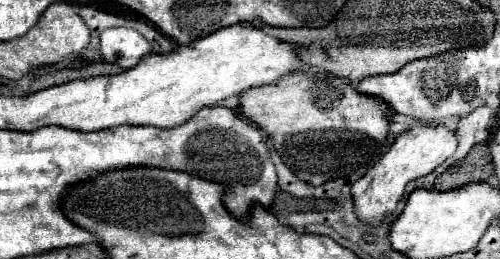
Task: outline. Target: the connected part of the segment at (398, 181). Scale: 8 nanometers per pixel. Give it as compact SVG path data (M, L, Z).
M414 126L408 132L402 132L400 136L396 136L392 148L382 156L382 160L376 162L360 180L352 184L352 200L354 200L356 216L362 222L378 226L386 214L394 212L398 200L404 196L406 184L410 180L430 174L450 154L454 154L454 150L456 150L454 132L450 132L444 126L436 126L436 128Z

